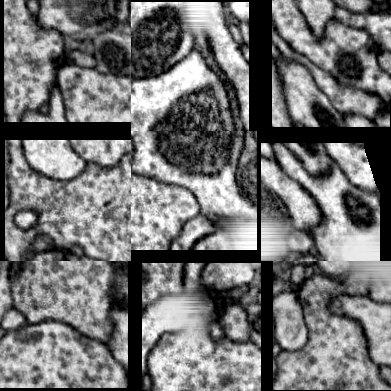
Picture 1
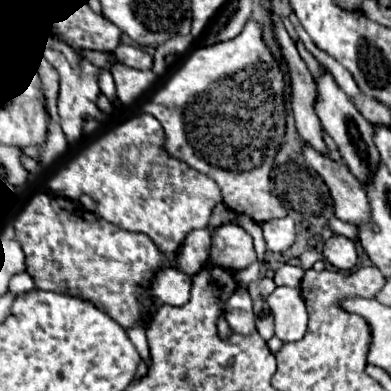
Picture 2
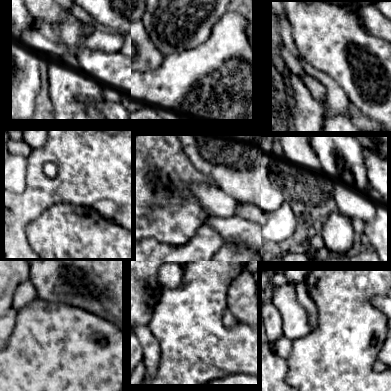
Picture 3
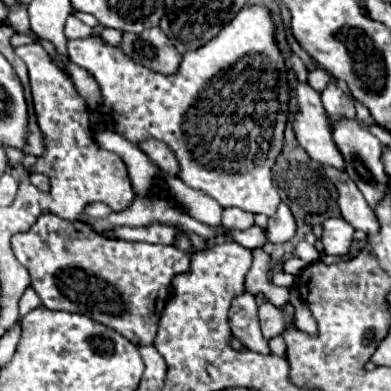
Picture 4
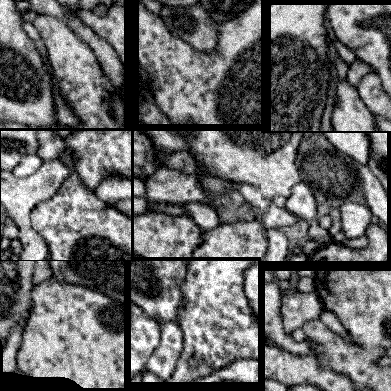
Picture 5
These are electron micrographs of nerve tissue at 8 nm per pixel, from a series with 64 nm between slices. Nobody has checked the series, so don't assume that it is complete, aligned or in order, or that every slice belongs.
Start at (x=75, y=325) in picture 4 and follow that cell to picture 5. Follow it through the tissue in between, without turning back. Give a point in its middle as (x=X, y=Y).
(x=77, y=343)

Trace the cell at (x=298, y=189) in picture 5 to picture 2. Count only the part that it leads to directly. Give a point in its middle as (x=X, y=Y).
(x=279, y=235)

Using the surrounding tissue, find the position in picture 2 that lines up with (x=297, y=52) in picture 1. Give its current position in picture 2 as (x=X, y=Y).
(x=322, y=46)

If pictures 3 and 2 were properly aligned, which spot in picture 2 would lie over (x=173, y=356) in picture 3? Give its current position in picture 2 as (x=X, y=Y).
(x=170, y=368)

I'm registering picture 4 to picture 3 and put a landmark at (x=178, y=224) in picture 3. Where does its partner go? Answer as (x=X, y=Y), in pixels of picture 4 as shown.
(x=169, y=229)

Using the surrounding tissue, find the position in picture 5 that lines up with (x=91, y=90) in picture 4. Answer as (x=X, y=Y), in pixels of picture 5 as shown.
(x=108, y=65)

